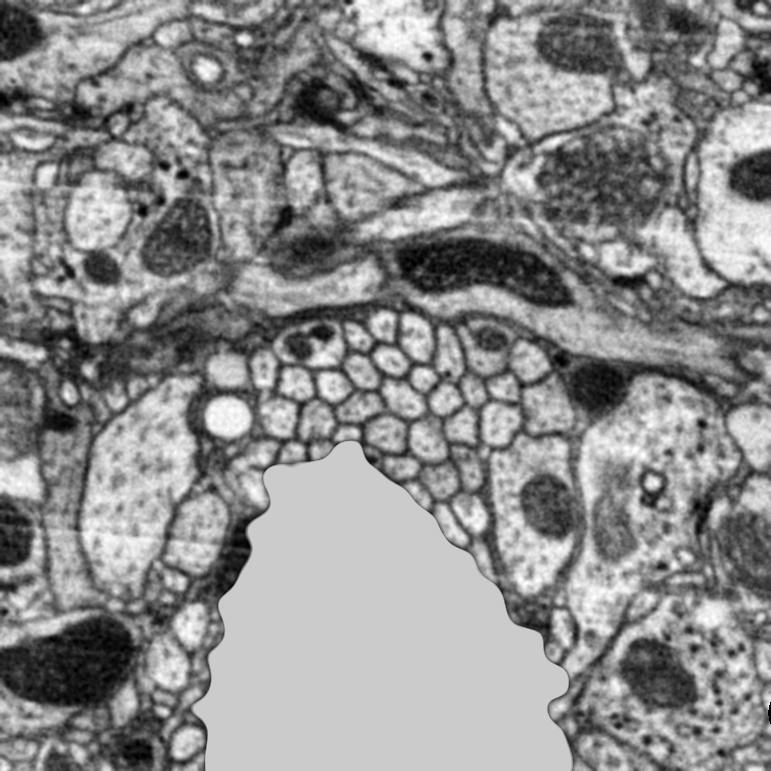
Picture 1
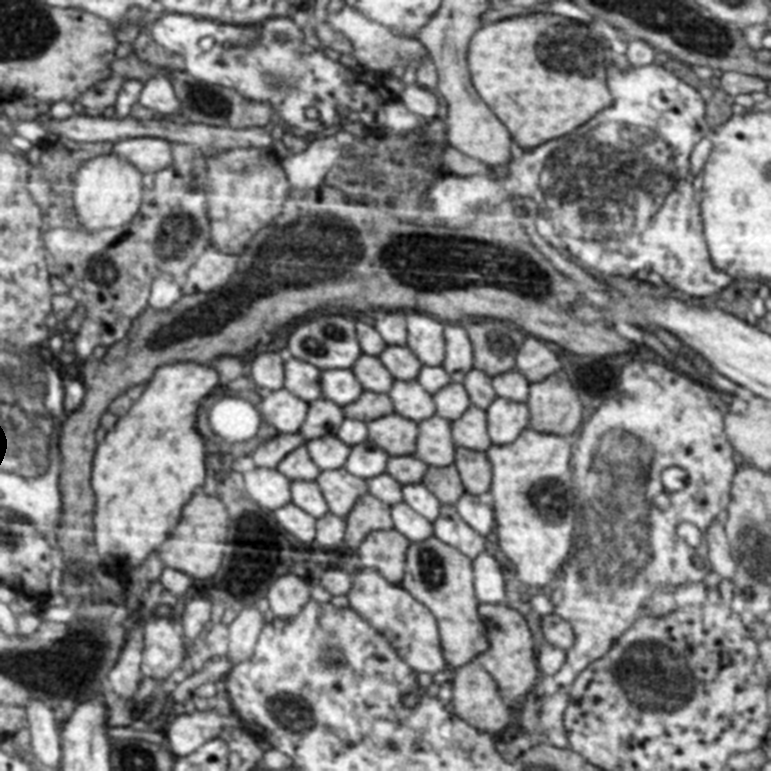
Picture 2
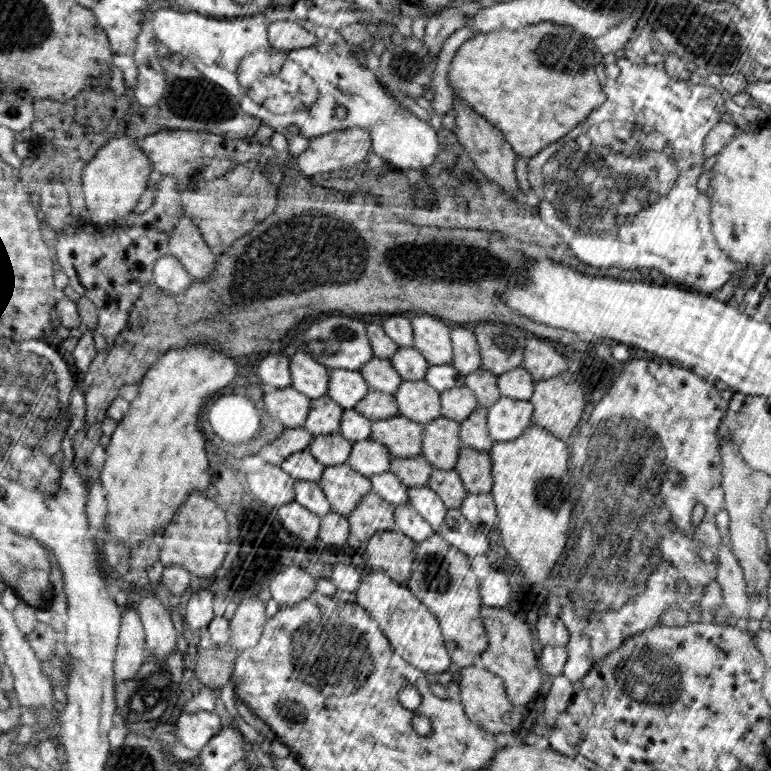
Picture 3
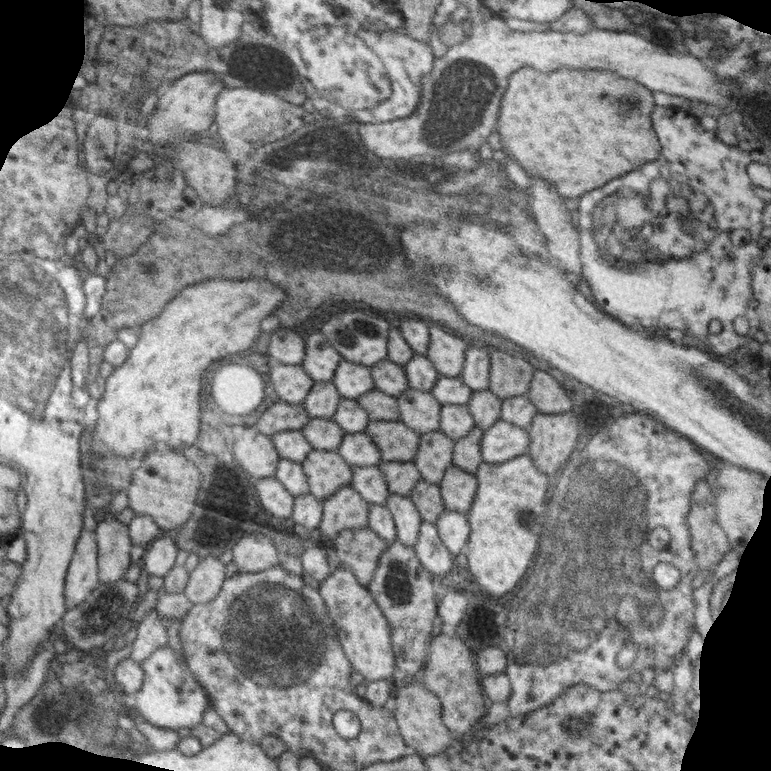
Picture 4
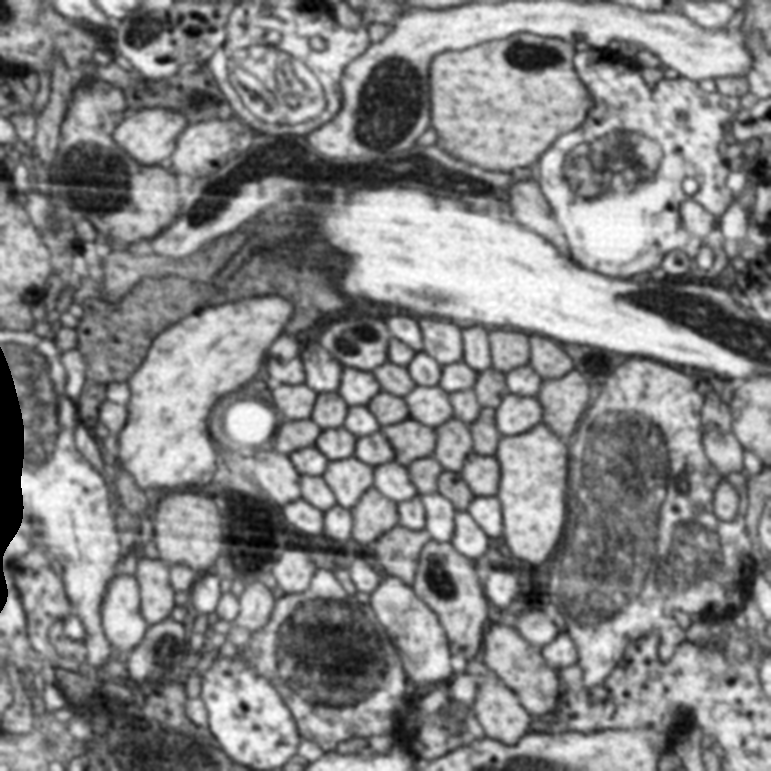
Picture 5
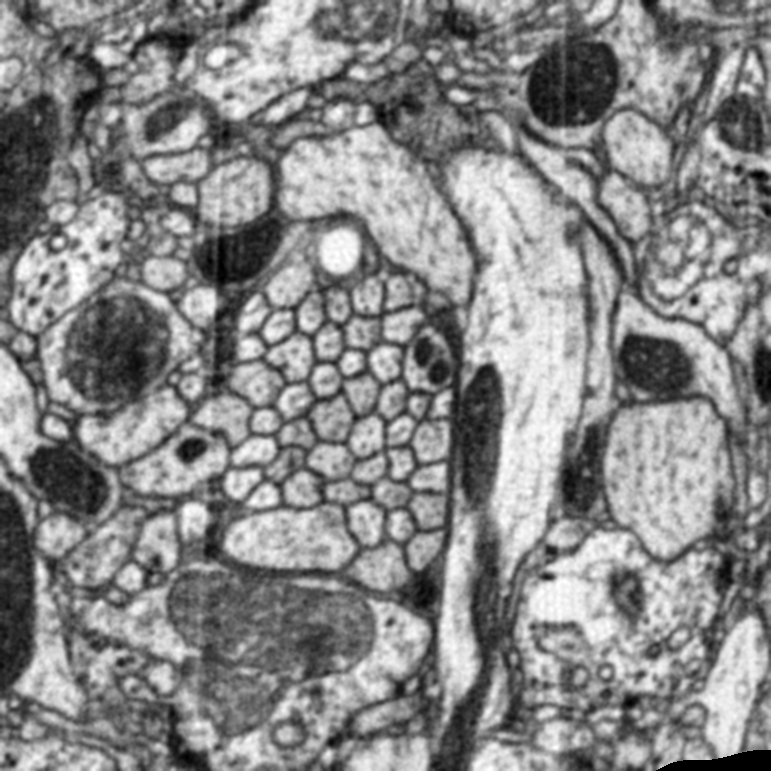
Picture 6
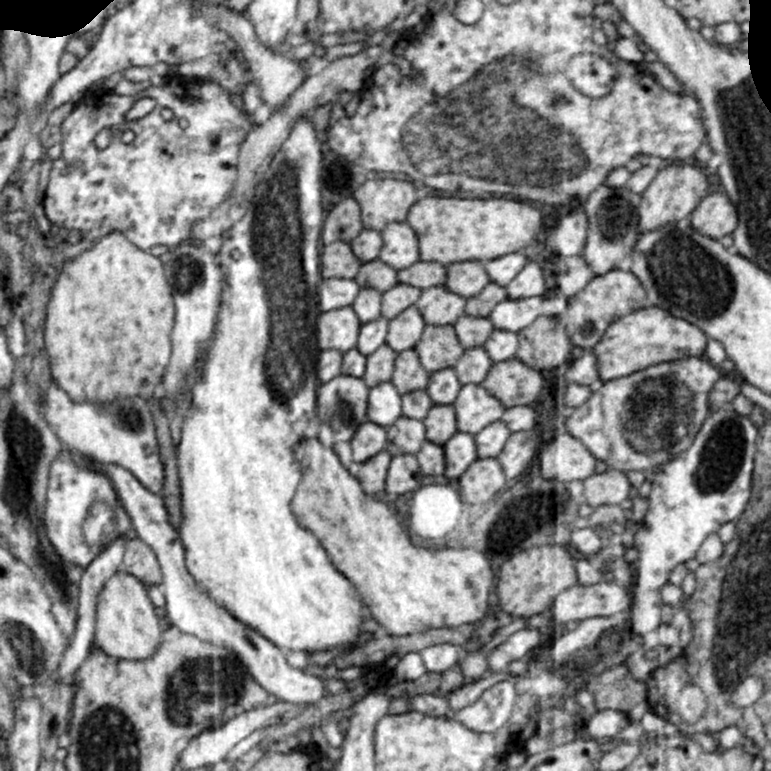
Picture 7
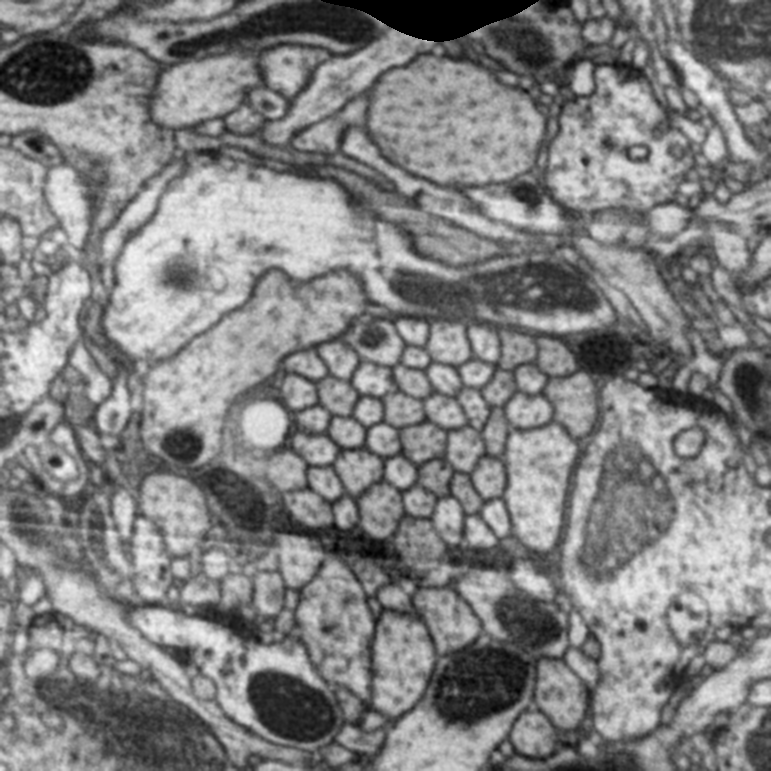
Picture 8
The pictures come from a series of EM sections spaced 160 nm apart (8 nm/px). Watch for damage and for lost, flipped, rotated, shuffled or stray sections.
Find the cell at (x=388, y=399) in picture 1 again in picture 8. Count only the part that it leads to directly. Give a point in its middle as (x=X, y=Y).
(x=445, y=411)

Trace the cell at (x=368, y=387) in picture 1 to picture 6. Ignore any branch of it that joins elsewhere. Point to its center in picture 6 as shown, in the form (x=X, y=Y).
(x=393, y=398)

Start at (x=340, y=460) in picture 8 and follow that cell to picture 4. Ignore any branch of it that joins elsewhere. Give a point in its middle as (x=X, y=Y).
(x=327, y=472)

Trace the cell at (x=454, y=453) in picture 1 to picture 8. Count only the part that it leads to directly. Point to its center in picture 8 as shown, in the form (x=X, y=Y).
(x=489, y=478)

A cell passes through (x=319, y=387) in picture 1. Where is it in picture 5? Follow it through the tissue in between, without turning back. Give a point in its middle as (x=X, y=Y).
(x=358, y=387)

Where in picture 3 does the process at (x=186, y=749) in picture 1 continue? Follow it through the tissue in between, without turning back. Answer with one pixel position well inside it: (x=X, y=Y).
(x=195, y=730)

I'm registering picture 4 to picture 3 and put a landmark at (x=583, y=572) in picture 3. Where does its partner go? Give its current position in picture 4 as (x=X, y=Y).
(x=538, y=610)

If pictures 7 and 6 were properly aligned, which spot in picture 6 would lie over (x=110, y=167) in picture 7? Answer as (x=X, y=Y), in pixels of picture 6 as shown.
(x=655, y=612)

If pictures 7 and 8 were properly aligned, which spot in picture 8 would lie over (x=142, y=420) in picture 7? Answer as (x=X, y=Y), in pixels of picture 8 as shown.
(x=373, y=140)

